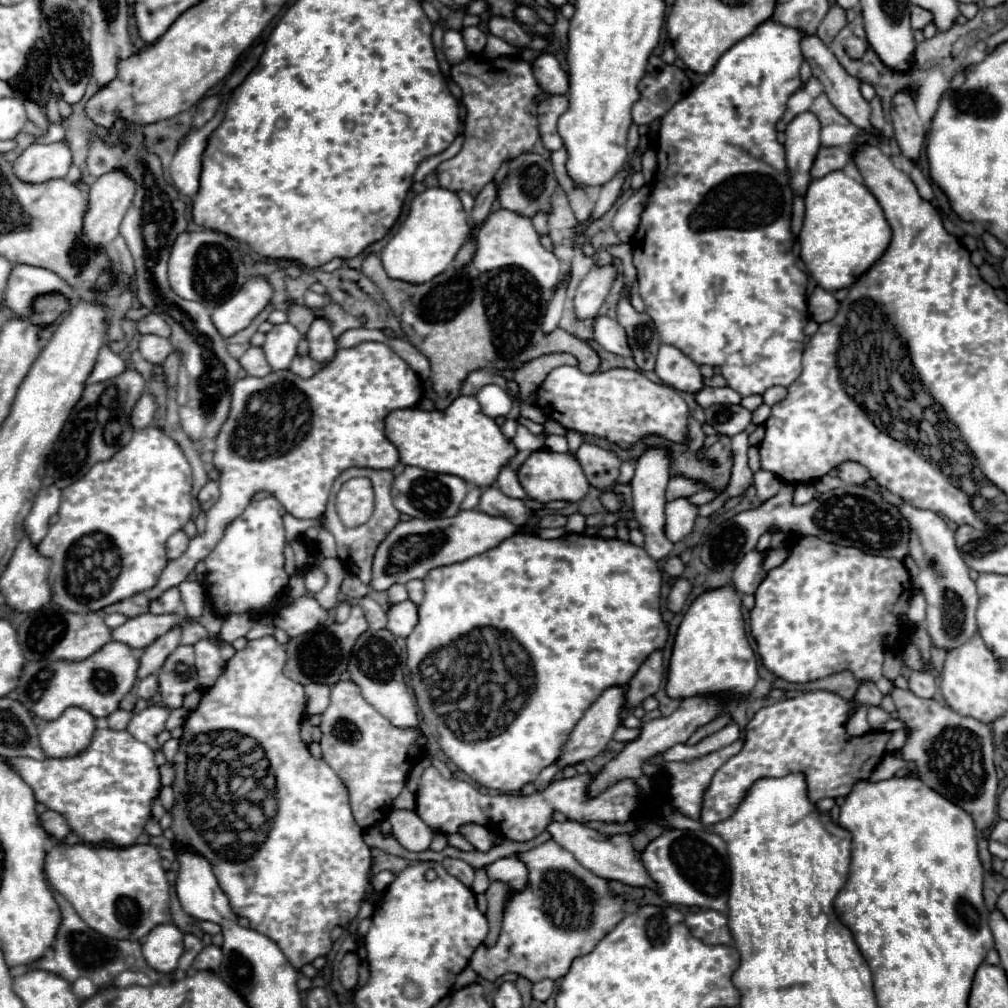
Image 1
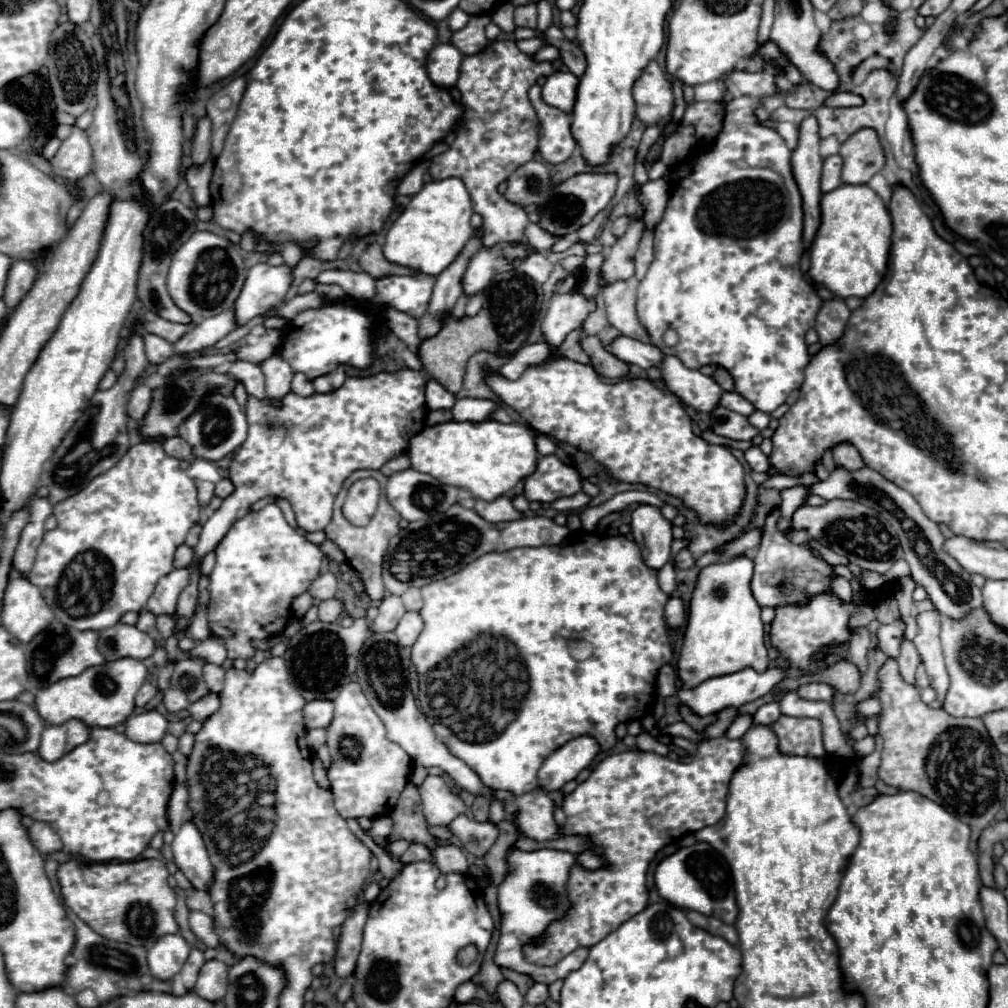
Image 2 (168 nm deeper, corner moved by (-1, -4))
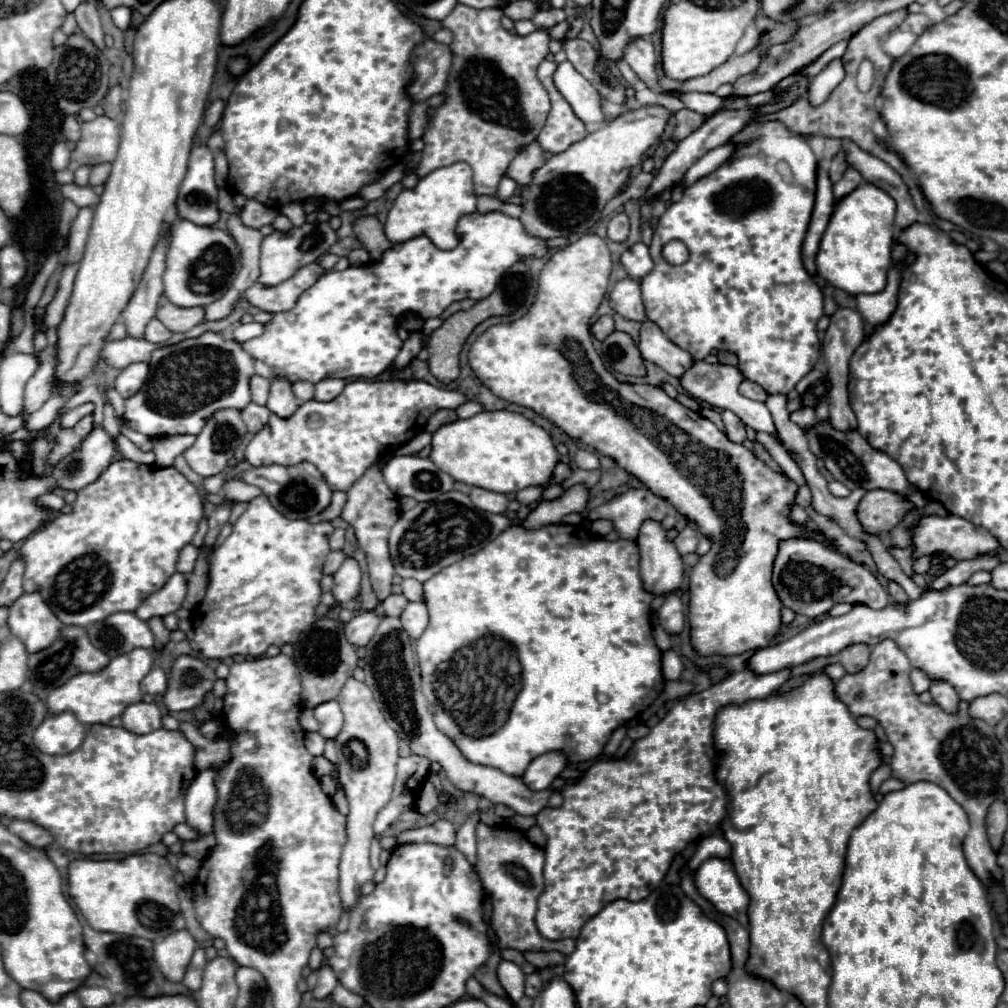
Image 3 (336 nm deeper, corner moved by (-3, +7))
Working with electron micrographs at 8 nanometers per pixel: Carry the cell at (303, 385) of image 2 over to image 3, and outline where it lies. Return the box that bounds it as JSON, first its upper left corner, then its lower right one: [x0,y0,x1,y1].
[292,382,314,402]

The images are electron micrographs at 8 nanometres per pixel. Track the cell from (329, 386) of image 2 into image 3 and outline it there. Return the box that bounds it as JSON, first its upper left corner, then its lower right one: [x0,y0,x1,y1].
[314,378,346,402]

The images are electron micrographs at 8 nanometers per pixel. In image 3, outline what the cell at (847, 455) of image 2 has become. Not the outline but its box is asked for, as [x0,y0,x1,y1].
[822,308,864,432]

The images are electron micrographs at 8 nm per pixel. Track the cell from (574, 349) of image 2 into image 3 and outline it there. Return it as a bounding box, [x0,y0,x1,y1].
[592,316,614,340]

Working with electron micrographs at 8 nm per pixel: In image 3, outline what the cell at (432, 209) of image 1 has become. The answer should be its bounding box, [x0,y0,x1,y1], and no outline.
[386,162,476,250]

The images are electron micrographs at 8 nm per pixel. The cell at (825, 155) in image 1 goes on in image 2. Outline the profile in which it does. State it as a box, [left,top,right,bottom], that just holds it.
[820,155,842,193]

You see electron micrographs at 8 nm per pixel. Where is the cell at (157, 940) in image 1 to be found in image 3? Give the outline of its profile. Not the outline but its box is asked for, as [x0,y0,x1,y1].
[154,930,196,982]

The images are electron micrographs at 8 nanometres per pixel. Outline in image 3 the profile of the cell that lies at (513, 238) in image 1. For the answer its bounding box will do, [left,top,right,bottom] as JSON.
[414,4,566,196]

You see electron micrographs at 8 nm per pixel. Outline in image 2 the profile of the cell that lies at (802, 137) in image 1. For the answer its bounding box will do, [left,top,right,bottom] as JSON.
[792,115,822,247]

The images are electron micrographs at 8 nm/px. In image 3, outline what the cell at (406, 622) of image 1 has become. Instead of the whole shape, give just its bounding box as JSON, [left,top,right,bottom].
[400,602,428,638]

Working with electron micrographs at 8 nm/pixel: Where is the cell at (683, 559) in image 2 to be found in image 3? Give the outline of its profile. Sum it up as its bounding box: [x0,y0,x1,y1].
[674,524,700,554]

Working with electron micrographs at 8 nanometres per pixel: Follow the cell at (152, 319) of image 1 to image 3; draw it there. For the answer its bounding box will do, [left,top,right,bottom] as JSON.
[156,300,204,332]

